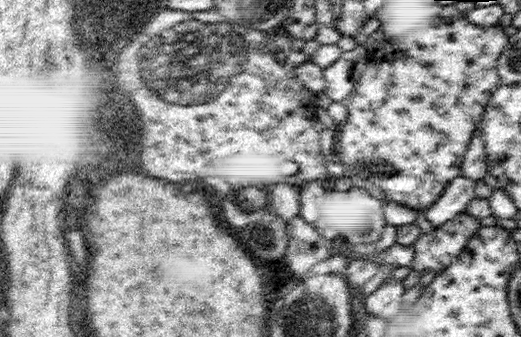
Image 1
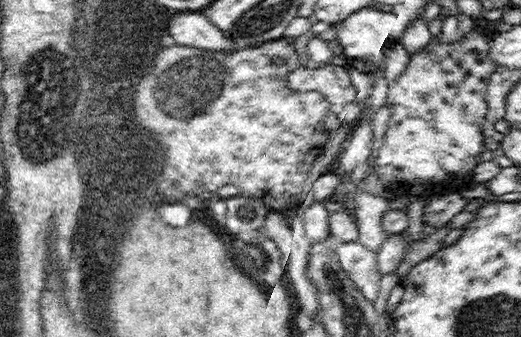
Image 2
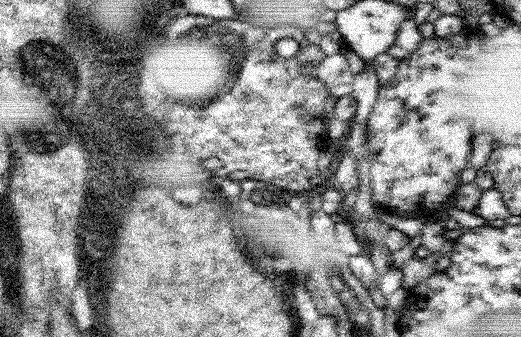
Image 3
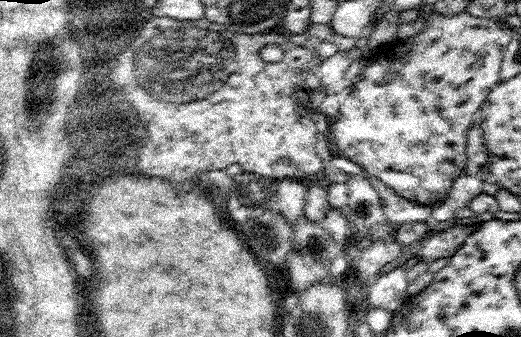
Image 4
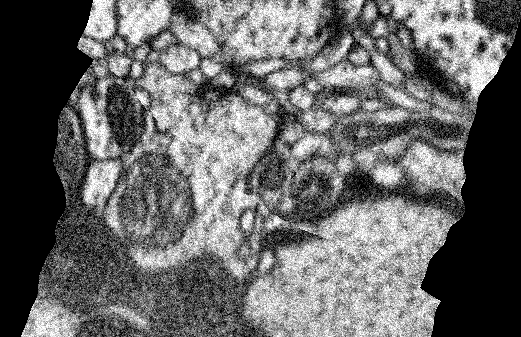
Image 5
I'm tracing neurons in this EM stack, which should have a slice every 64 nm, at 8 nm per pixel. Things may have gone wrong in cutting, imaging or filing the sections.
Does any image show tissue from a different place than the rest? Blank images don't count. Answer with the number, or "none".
none

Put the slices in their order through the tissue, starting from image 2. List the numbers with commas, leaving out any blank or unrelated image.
2, 3, 5, 4, 1

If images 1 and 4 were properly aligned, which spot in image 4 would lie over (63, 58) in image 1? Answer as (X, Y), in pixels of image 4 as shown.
(57, 63)

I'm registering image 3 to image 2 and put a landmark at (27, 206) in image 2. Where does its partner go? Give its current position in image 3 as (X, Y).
(29, 191)

